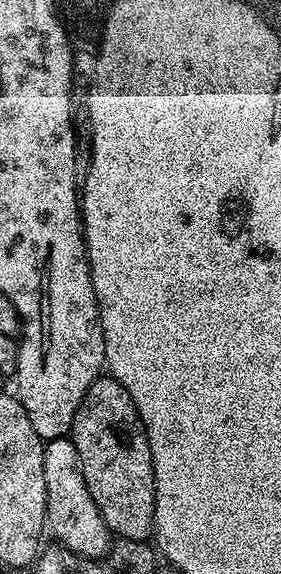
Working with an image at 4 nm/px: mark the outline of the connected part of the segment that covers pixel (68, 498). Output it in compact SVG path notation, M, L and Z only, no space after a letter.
M69 438L48 440L44 444L44 482L46 483L46 524L54 531L59 545L77 556L102 558L112 543L112 533L88 494L74 441Z

